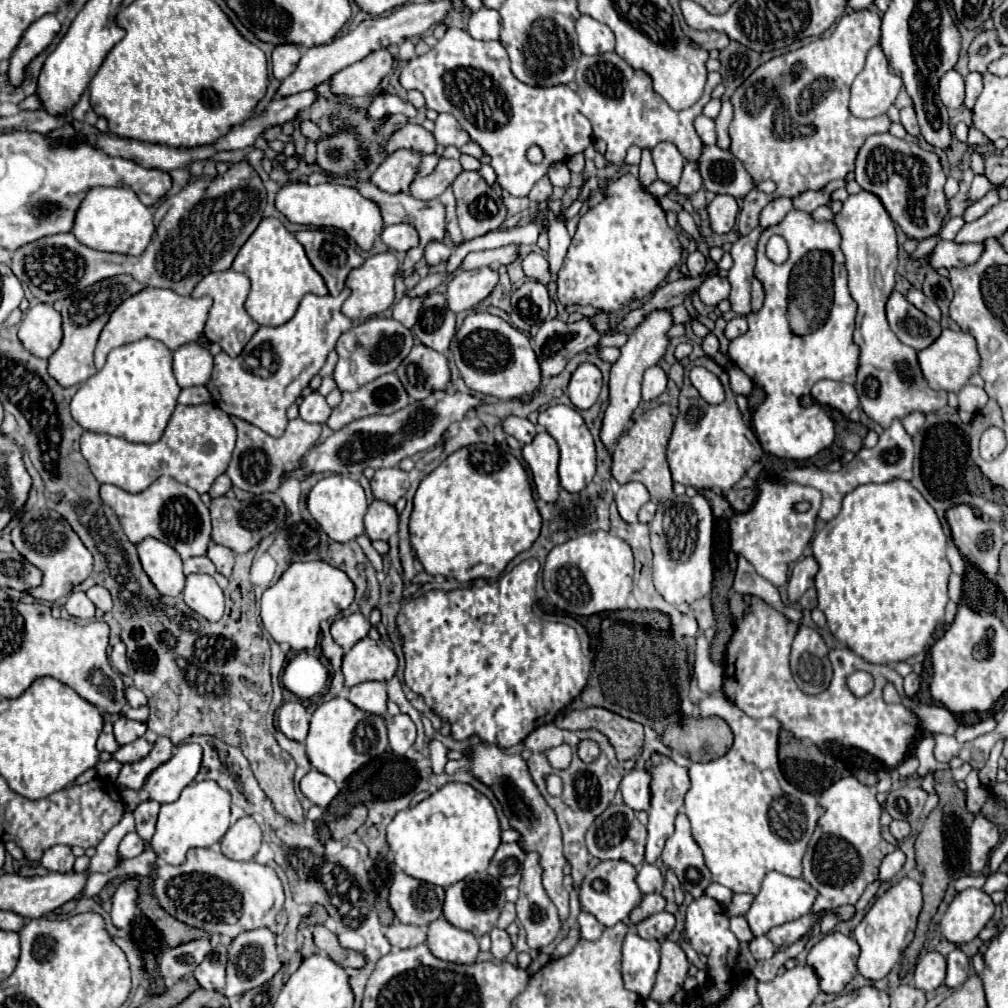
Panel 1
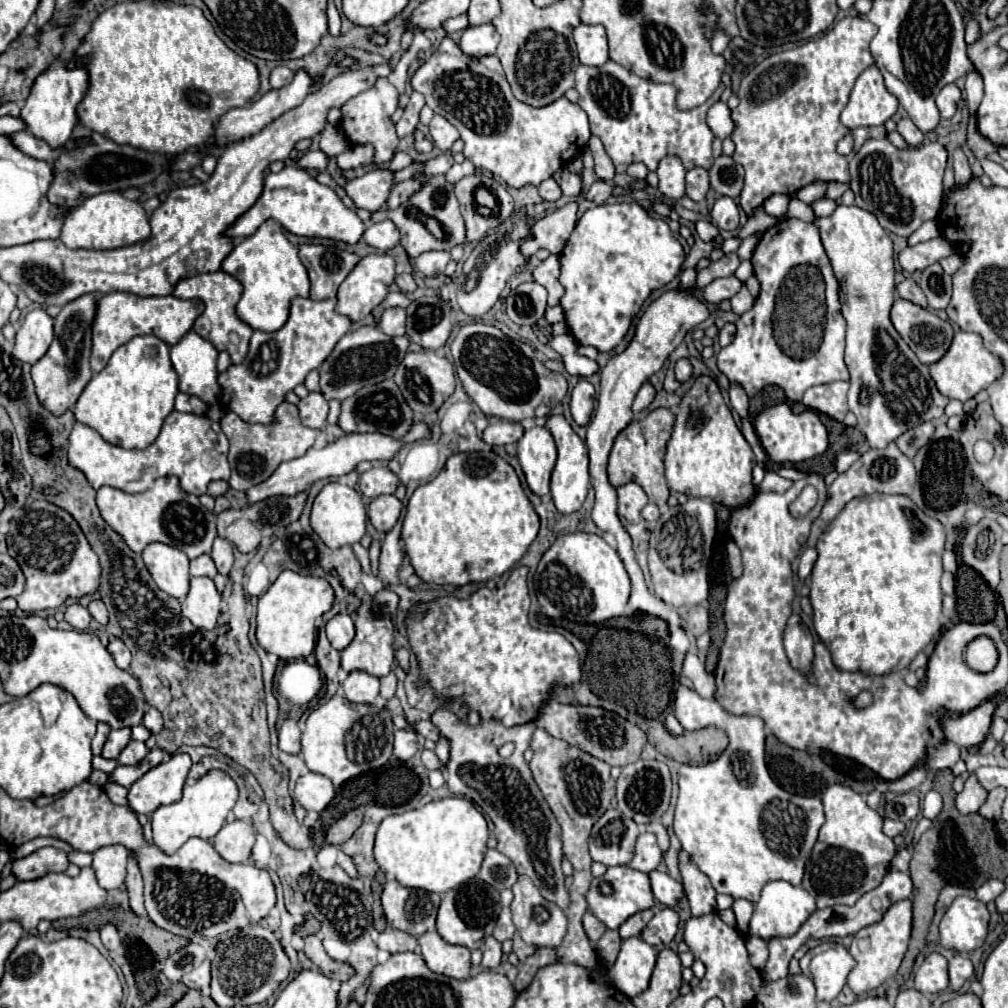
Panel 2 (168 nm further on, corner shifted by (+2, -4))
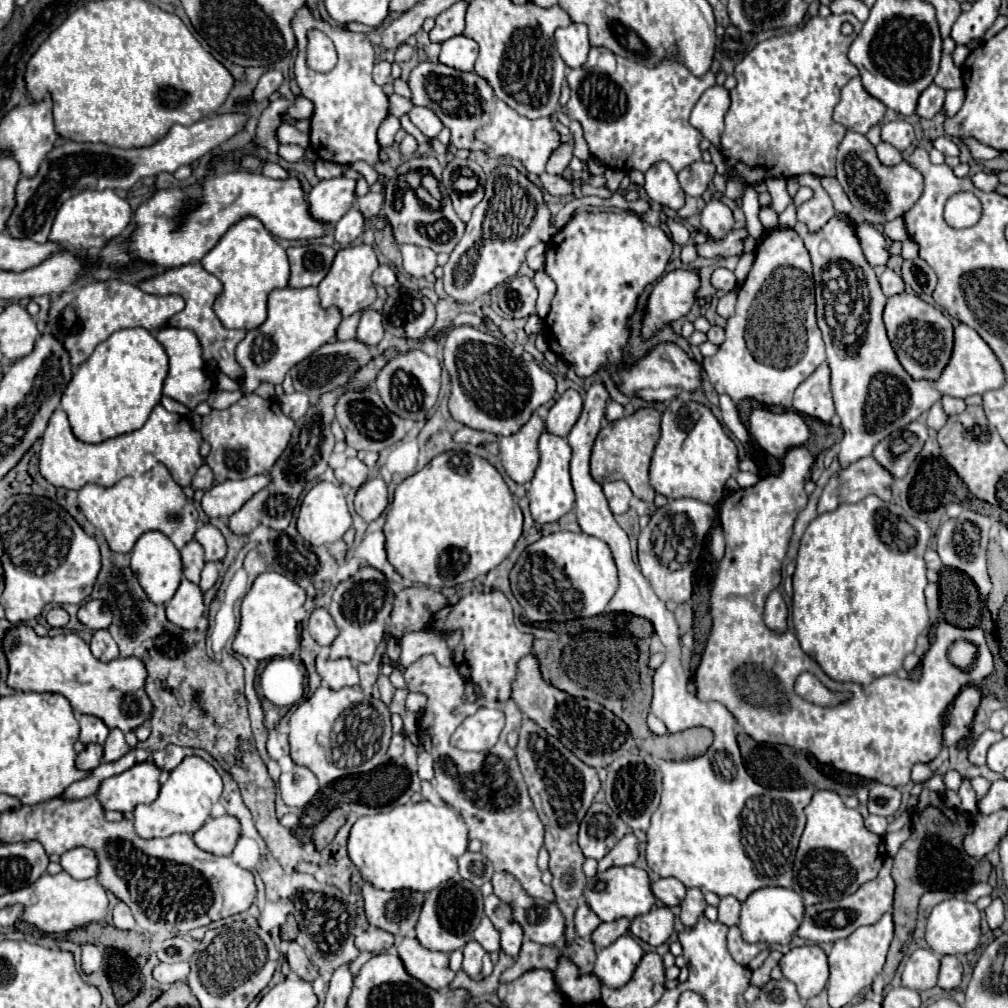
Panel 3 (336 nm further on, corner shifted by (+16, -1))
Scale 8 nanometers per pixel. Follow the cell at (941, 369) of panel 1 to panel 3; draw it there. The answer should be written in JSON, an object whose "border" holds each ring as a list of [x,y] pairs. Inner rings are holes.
{"border":[[[958,324],[954,328],[954,348],[950,354],[950,362],[932,384],[946,396],[966,398],[972,394],[984,394],[986,390],[1000,388],[1004,384],[1004,370],[992,348],[980,338],[980,334],[966,324]]]}

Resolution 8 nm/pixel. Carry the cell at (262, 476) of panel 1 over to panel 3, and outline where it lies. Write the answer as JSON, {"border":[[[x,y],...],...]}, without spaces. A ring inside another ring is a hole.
{"border":[[[246,394],[230,408],[212,410],[208,416],[202,416],[200,432],[202,438],[212,446],[206,462],[212,468],[216,482],[254,476],[256,472],[270,470],[286,450],[294,426],[294,420],[284,416],[276,400],[264,400],[258,394]]]}

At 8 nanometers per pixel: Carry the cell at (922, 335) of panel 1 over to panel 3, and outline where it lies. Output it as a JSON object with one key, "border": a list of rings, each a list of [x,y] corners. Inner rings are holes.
{"border":[[[896,294],[888,298],[888,304],[884,308],[884,324],[888,330],[888,338],[892,342],[892,348],[904,366],[904,370],[912,378],[924,378],[924,380],[936,380],[940,374],[940,368],[948,364],[948,356],[952,352],[952,324],[946,314],[942,314],[938,308],[926,304],[916,294]]]}

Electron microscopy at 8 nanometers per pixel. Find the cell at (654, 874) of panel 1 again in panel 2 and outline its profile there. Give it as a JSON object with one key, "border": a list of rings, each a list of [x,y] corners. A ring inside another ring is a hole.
{"border":[[[652,871],[650,873],[650,883],[652,883],[652,893],[654,897],[666,905],[666,907],[674,907],[682,897],[684,897],[684,887],[680,881],[674,881],[668,873],[660,873],[660,871]]]}

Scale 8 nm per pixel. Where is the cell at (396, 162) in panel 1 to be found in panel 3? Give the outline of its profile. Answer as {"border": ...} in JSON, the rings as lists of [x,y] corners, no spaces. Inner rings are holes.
{"border":[[[344,176],[322,180],[308,192],[312,216],[332,226],[352,208],[354,200],[356,200],[356,180]]]}

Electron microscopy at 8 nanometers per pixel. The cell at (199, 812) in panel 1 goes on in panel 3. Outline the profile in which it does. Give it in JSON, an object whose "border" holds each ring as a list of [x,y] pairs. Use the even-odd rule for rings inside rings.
{"border":[[[188,756],[182,764],[170,772],[168,780],[162,784],[158,798],[152,804],[138,804],[134,808],[134,826],[140,838],[166,838],[176,832],[194,834],[198,832],[210,816],[210,808],[222,794],[222,778],[206,760],[198,756]]]}

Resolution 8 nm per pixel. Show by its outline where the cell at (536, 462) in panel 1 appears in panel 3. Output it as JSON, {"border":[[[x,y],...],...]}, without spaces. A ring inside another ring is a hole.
{"border":[[[532,414],[530,420],[510,436],[500,438],[500,458],[506,474],[518,482],[528,484],[538,466],[538,438],[544,430],[544,424],[538,414]]]}

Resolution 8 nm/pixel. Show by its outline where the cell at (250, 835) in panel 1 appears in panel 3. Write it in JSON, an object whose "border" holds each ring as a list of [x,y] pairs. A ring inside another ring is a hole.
{"border":[[[234,816],[210,818],[194,834],[196,846],[216,856],[230,856],[238,838],[240,838],[240,822]]]}

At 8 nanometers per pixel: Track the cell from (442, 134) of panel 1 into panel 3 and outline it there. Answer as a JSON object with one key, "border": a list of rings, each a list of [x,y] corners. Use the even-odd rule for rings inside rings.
{"border":[[[414,106],[408,116],[410,116],[412,124],[414,124],[426,138],[430,138],[430,140],[436,138],[436,136],[440,134],[440,130],[444,128],[442,122],[438,120],[438,116],[436,116],[432,110],[422,108],[422,106]]]}

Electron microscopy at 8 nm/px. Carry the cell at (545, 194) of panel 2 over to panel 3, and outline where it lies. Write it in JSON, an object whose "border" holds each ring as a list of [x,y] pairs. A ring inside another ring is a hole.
{"border":[[[540,174],[540,182],[542,188],[550,194],[550,196],[570,196],[572,194],[572,186],[568,184],[568,180],[564,180],[562,176],[552,176],[552,174]]]}

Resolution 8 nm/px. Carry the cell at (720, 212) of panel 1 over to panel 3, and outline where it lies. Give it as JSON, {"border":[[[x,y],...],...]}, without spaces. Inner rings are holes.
{"border":[[[712,198],[704,210],[702,210],[702,226],[708,230],[708,234],[712,238],[724,238],[732,226],[734,226],[734,218],[732,218],[732,210],[718,198]]]}

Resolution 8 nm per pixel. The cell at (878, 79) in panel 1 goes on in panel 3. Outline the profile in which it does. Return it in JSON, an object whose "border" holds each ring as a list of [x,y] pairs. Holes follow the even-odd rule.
{"border":[[[856,76],[842,88],[840,102],[834,108],[834,122],[848,130],[866,134],[870,126],[882,122],[884,112],[886,106],[870,96],[862,86],[862,78]]]}

